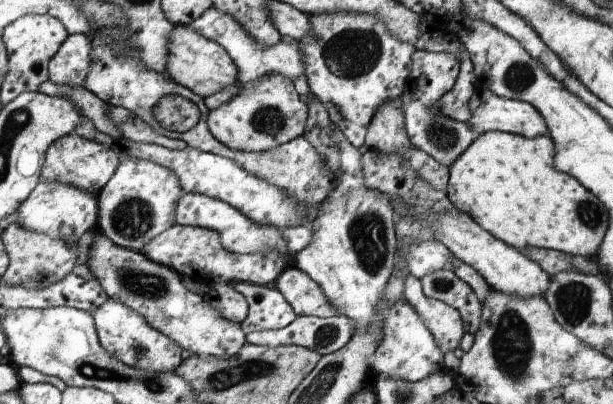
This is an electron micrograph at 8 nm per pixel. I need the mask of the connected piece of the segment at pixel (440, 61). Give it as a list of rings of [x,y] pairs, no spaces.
[[[414,50],[411,70],[405,88],[400,95],[403,122],[408,141],[420,151],[427,153],[438,163],[451,163],[476,137],[464,123],[444,117],[435,107],[435,101],[452,89],[459,72],[459,61],[450,52],[427,52]]]

